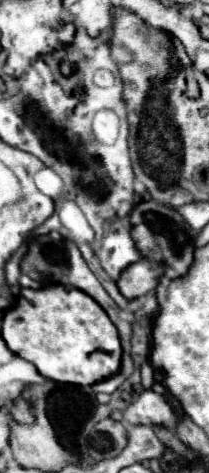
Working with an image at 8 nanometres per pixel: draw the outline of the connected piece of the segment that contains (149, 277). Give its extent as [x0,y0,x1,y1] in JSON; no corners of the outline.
[116,261,162,301]

